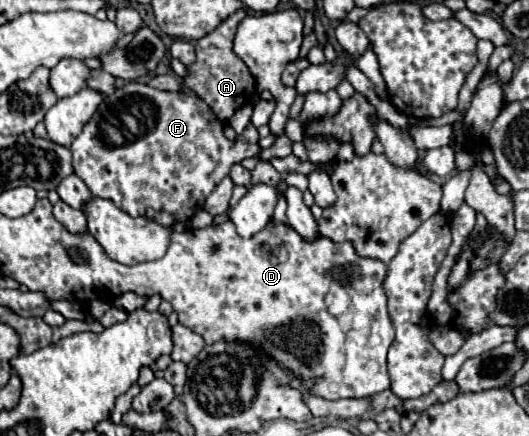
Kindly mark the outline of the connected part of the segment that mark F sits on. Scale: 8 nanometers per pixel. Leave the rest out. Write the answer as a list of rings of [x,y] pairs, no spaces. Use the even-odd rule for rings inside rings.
[[[127,83],[125,87],[117,89],[111,97],[105,97],[103,103],[99,105],[99,109],[95,111],[95,115],[91,117],[91,121],[83,127],[81,135],[73,141],[71,145],[71,153],[73,153],[73,167],[75,167],[75,175],[79,175],[85,185],[91,189],[91,193],[95,197],[103,197],[103,199],[111,199],[115,205],[119,205],[123,211],[127,211],[129,215],[133,217],[139,217],[139,215],[145,215],[147,209],[153,209],[153,217],[155,221],[159,221],[161,225],[171,225],[175,221],[189,221],[197,211],[203,209],[207,197],[211,195],[211,191],[223,181],[223,177],[231,171],[233,165],[241,163],[245,157],[257,157],[259,155],[259,145],[251,145],[251,143],[239,143],[239,141],[229,141],[225,135],[223,135],[223,123],[215,117],[215,113],[211,111],[211,107],[197,95],[187,95],[187,93],[169,93],[169,91],[159,91],[159,89],[153,89],[145,83]]]

